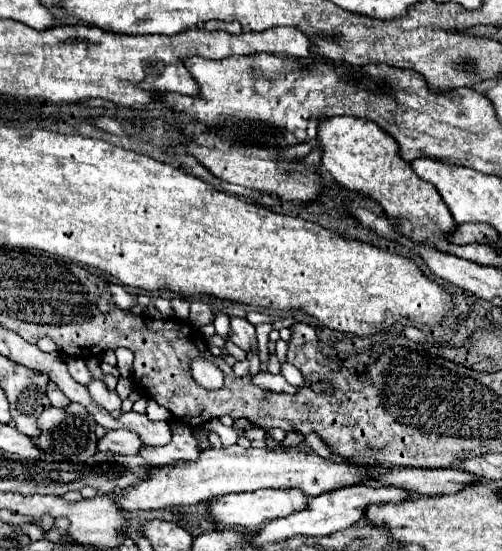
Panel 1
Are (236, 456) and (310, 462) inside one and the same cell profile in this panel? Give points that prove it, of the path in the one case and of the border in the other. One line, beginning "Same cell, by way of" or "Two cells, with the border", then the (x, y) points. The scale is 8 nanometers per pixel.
Same cell, by way of (271, 467)

